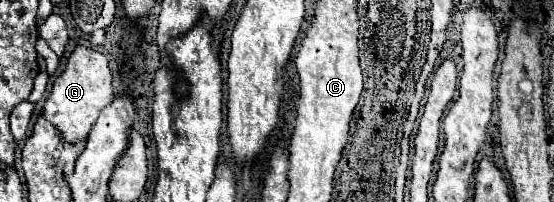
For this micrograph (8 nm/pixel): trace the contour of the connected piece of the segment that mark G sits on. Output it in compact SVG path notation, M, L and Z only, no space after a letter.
M78 46L68 58L66 70L54 80L52 92L44 104L44 118L50 124L54 124L64 142L76 144L80 140L86 140L94 120L98 118L102 108L110 104L110 100L114 100L114 90L112 90L112 70L108 66L106 56L96 50Z

